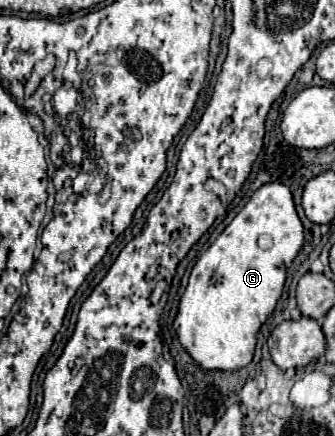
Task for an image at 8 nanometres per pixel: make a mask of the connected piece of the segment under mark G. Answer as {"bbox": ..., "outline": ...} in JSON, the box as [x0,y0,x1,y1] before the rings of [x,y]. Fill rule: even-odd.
{"bbox":[174,183,304,371],"outline":[[[266,183],[202,253],[174,319],[178,341],[202,369],[236,371],[252,361],[258,329],[272,315],[284,289],[284,261],[294,261],[302,245],[304,229],[290,189]]]}

